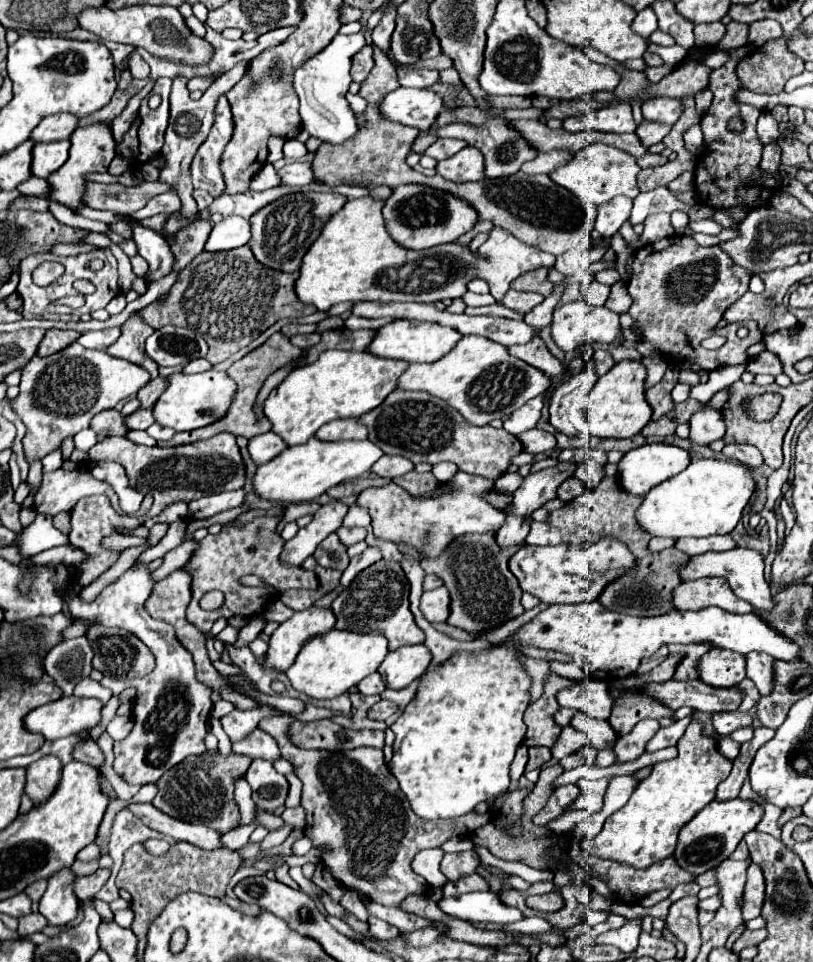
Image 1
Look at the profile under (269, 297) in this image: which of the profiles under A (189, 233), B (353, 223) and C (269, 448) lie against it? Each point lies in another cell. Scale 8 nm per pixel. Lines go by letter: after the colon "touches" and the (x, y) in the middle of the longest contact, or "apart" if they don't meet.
A: touches (191, 261)
B: touches (299, 297)
C: apart

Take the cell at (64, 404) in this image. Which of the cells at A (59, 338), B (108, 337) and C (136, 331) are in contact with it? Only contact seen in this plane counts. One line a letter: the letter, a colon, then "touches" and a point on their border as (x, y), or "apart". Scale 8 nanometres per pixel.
A: touches (58, 352)
B: touches (89, 348)
C: touches (130, 361)

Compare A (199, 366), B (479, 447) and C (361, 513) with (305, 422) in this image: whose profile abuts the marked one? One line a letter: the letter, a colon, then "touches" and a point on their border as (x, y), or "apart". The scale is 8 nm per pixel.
A: apart
B: touches (379, 404)
C: apart

